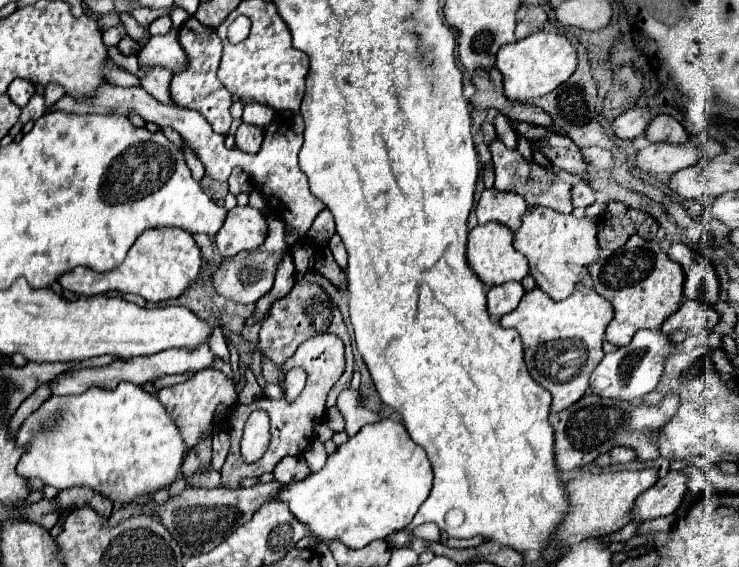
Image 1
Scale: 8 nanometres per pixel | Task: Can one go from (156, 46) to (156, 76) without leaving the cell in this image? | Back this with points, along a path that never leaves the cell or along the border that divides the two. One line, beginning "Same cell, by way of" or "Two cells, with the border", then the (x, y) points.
Two cells, with the border (142, 68), (144, 67), (144, 65), (159, 65), (168, 68), (170, 70), (170, 73), (173, 73)

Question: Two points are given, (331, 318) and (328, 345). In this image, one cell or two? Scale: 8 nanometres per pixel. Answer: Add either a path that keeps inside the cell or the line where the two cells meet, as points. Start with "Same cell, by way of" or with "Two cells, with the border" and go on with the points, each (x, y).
Two cells, with the border (282, 368), (285, 362), (293, 357), (296, 349), (303, 342), (322, 333), (337, 335), (344, 344), (346, 364), (344, 374), (329, 390), (326, 400)

